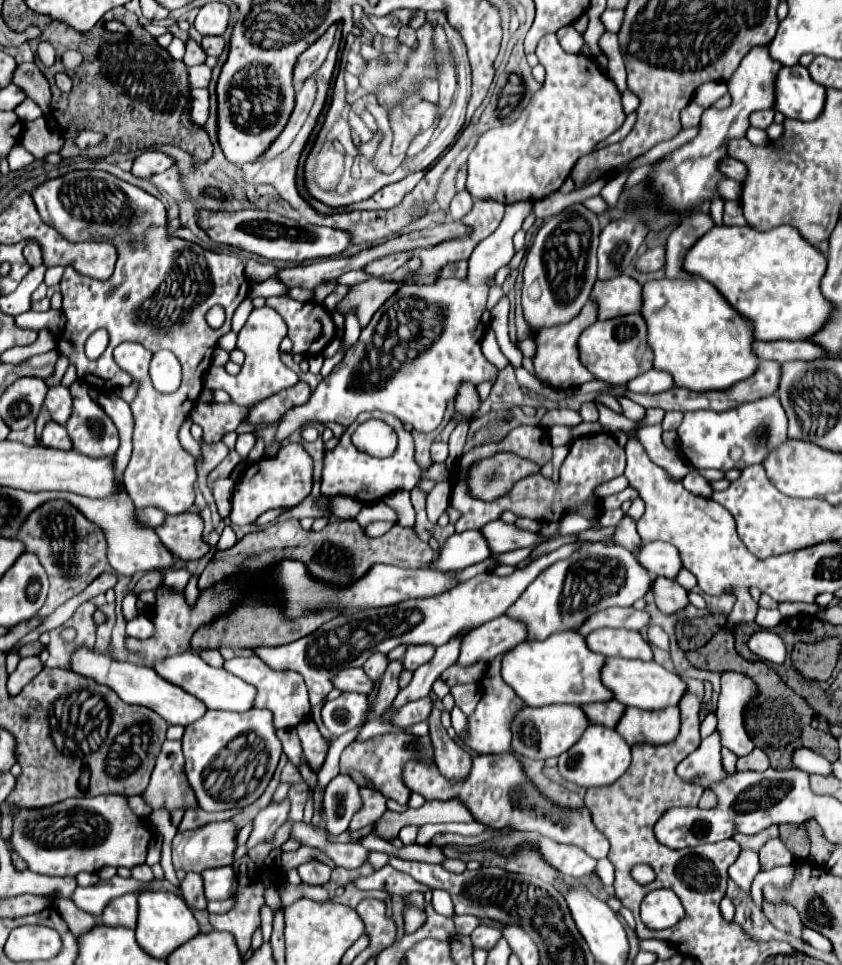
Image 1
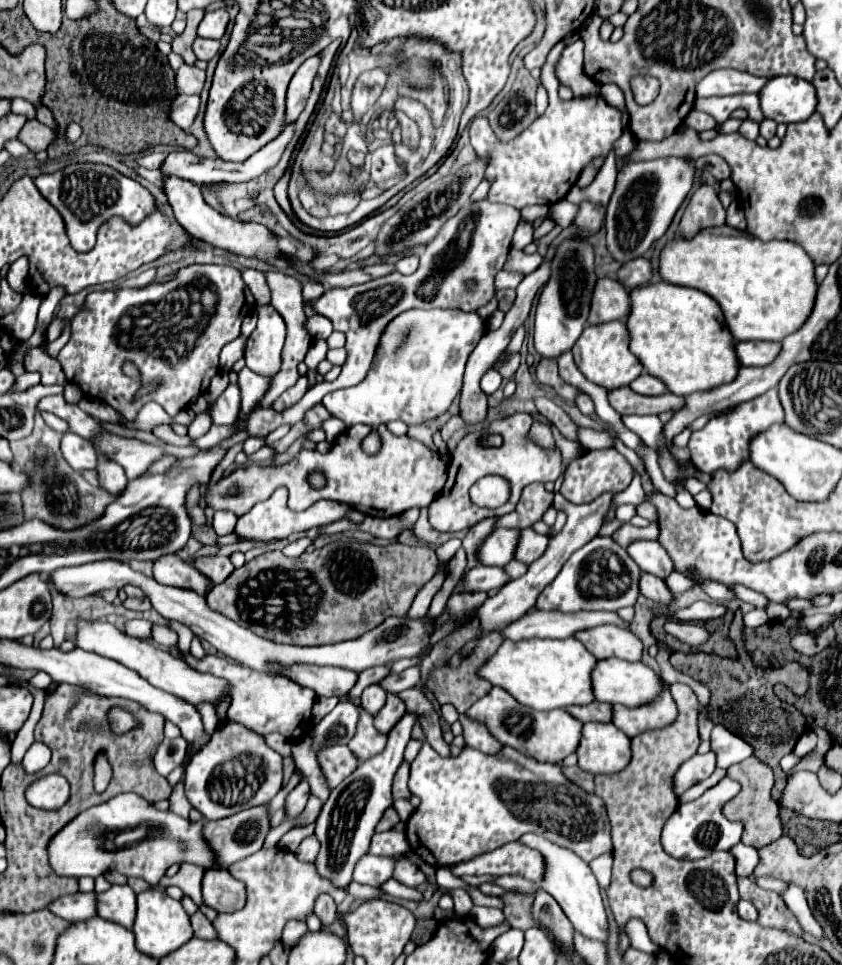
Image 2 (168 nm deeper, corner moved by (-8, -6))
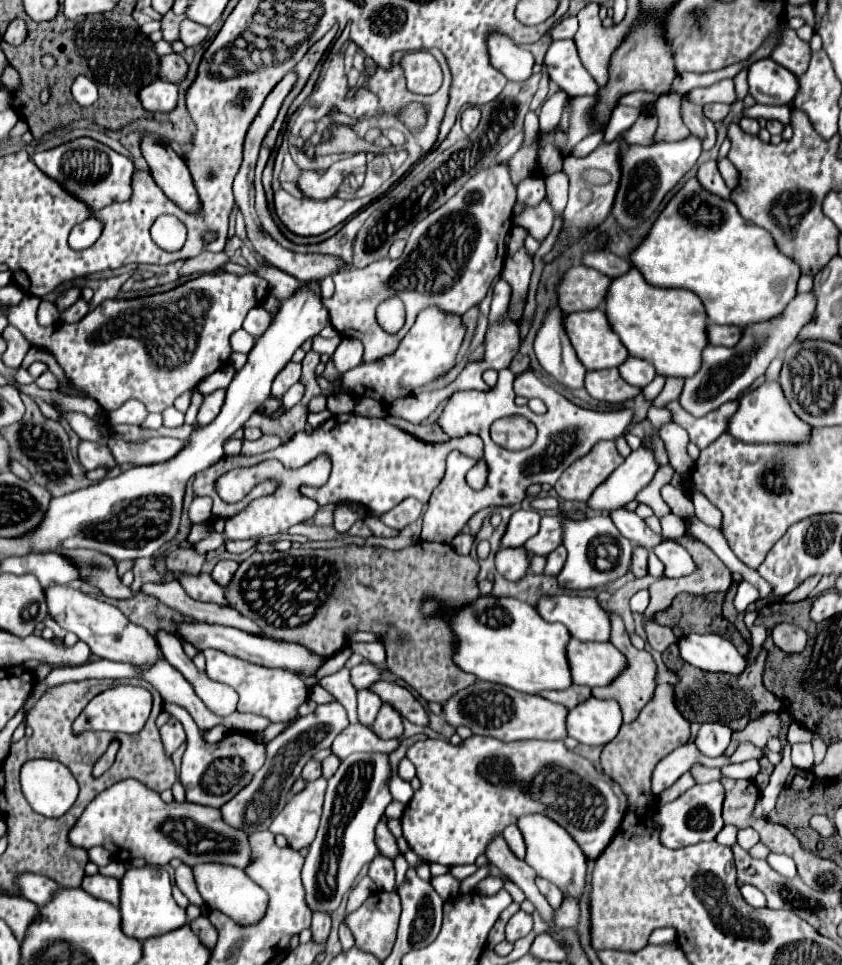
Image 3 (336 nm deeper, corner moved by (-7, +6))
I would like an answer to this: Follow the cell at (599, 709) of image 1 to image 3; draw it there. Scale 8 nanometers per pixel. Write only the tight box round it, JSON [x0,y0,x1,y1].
[543,684,591,708]

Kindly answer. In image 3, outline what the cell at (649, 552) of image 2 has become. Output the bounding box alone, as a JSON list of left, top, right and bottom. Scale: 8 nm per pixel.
[609,508,661,550]

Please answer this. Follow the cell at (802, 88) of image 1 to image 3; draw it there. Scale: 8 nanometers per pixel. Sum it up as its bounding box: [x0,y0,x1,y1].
[749,60,797,104]

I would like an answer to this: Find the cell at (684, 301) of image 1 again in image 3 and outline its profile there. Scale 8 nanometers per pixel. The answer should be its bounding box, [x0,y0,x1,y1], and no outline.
[605,268,707,378]

